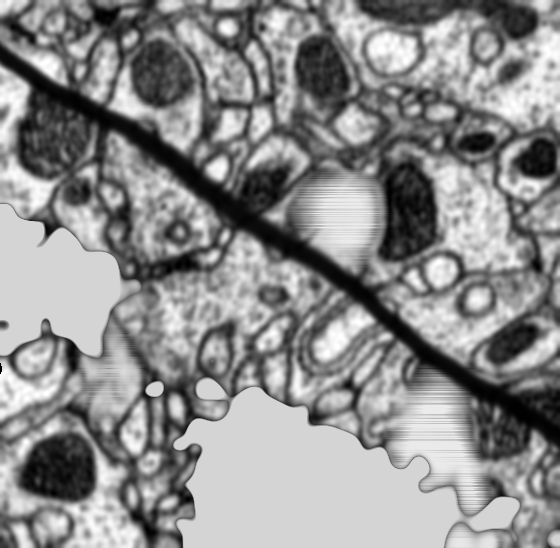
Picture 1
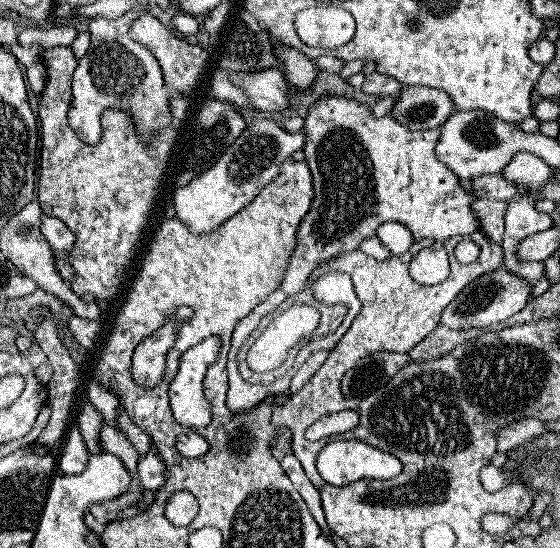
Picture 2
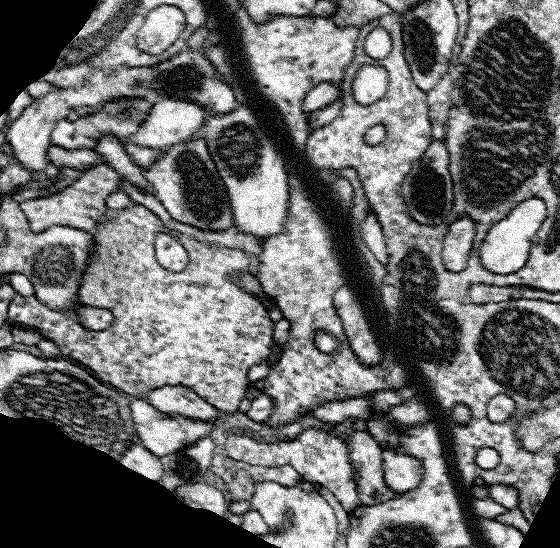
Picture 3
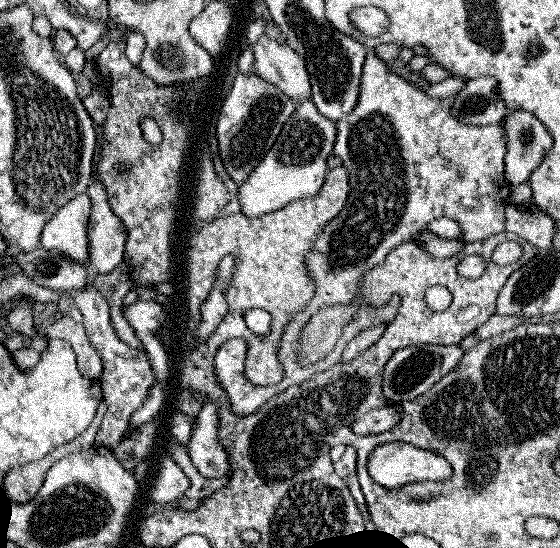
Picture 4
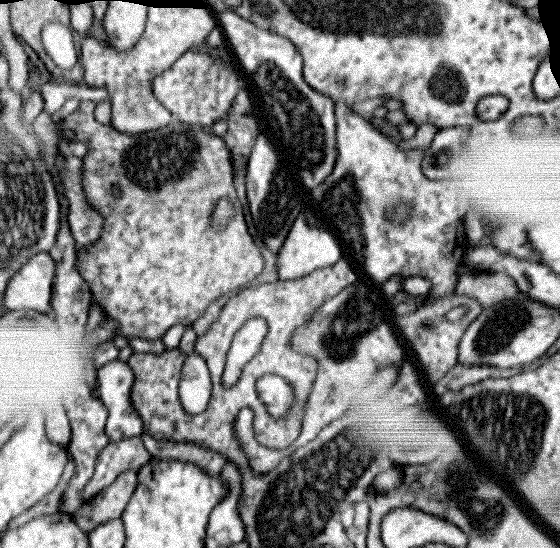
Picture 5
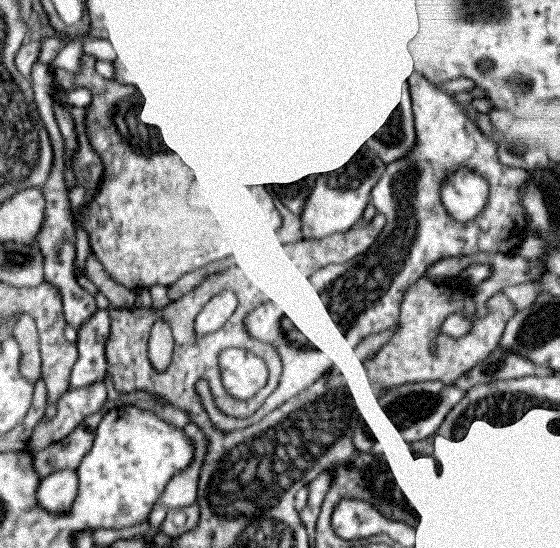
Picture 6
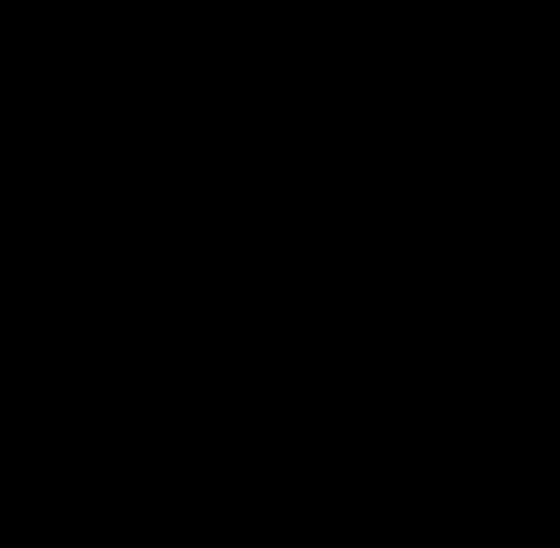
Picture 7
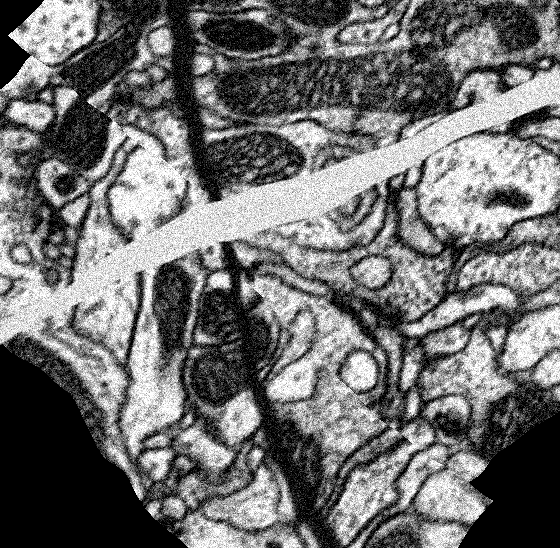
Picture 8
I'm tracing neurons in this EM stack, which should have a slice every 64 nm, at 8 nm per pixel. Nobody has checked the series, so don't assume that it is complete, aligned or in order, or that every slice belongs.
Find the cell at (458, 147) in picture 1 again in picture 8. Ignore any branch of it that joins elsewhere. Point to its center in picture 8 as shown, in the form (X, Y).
(59, 183)

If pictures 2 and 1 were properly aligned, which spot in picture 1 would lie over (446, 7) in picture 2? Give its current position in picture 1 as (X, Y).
(521, 34)

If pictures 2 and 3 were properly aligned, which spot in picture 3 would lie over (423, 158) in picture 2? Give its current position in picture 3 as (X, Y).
(259, 41)

